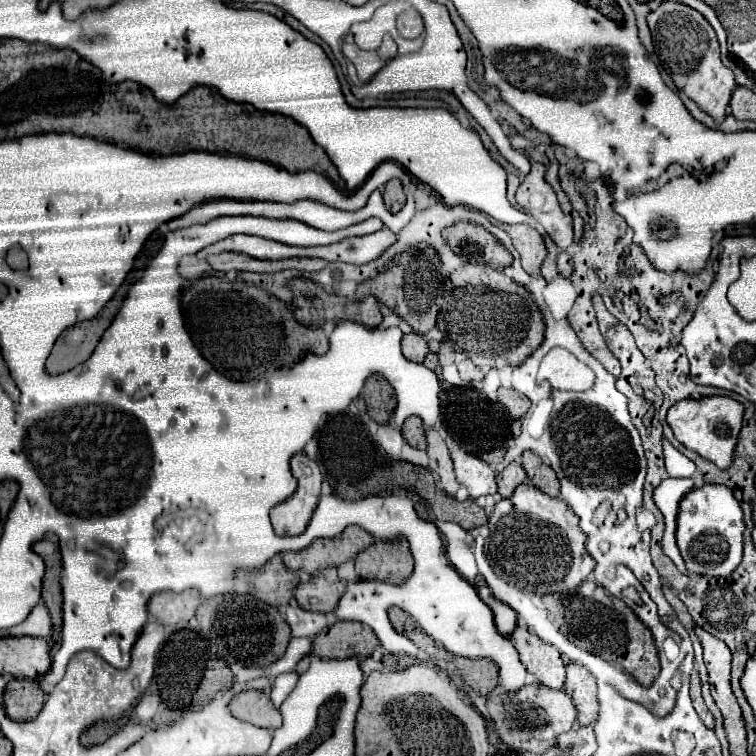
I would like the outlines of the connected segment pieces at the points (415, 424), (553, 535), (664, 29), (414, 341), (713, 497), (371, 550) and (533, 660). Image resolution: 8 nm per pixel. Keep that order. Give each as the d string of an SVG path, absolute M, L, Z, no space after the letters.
M407 417L405 423L403 423L403 437L407 439L407 443L411 443L411 447L425 449L425 427L423 427L423 421L419 417Z
M521 483L511 499L501 499L489 517L489 543L485 543L485 555L493 571L505 581L517 585L519 589L533 591L539 595L557 593L557 591L575 591L587 575L595 569L595 559L585 549L585 533L579 527L577 515L567 507L565 501L549 497L543 491L537 491L535 485Z
M663 1L647 15L647 23L653 35L655 53L677 89L693 99L717 123L723 123L735 87L735 75L721 63L719 41L709 21L689 5L679 1Z
M407 333L407 335L403 335L401 345L403 345L403 355L405 355L409 361L415 361L415 363L423 363L425 355L429 353L425 337L423 337L423 335L417 335L417 333Z
M705 483L701 489L689 491L679 503L677 545L689 573L727 577L735 571L743 557L743 509L733 491L719 483Z
M407 539L375 541L355 557L355 571L361 579L379 579L389 583L405 581L413 571L413 555Z
M519 627L511 633L511 641L515 643L521 663L527 667L529 673L537 677L539 683L561 689L565 681L565 663L559 657L559 651L553 645L543 643L537 635L529 633L525 627Z

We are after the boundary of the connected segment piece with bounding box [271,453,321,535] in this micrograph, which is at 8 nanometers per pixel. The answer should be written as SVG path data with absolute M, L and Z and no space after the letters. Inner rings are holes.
M305 453L291 457L291 471L297 477L297 491L271 509L271 523L279 535L303 533L321 493L319 463Z

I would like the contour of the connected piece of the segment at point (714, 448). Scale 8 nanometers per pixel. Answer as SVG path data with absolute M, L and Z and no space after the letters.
M701 397L685 399L675 403L667 413L667 423L673 429L679 443L687 449L699 453L703 459L715 463L719 469L729 467L733 449L737 445L737 435L741 429L743 405L731 397Z

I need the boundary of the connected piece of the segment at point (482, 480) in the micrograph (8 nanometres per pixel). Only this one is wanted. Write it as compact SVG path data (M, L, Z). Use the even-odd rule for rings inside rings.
M455 449L451 453L451 457L455 463L457 481L469 491L469 495L473 499L483 497L483 495L493 495L497 491L495 471L483 459L475 457L463 449Z

